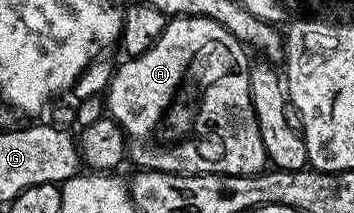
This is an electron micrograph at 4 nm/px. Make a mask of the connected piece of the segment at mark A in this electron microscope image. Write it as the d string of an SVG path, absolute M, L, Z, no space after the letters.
M175 17L165 22L163 35L143 55L122 60L113 70L113 77L109 81L108 90L103 101L107 106L108 116L119 123L125 133L125 147L128 160L137 164L138 170L150 169L164 173L222 173L223 175L251 175L262 172L266 168L265 152L263 151L263 138L259 136L259 123L255 119L253 96L249 86L249 71L251 68L250 54L246 46L231 35L225 28L206 17Z

